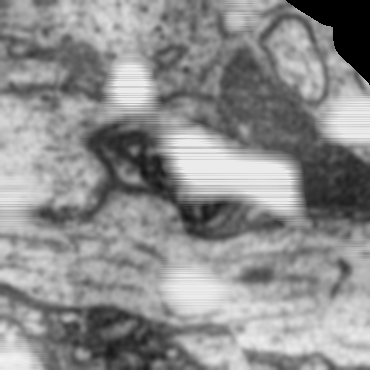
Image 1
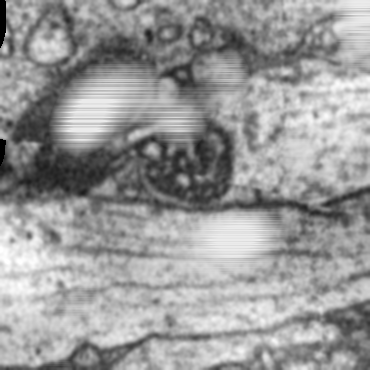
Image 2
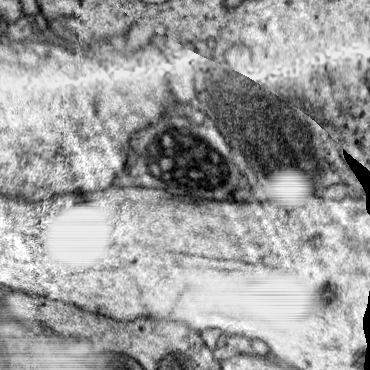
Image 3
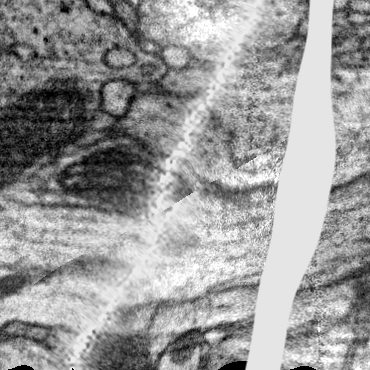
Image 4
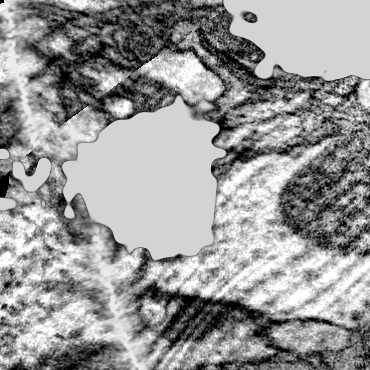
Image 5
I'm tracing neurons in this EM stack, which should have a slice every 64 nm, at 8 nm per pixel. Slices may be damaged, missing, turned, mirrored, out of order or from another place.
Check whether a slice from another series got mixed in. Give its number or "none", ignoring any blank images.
5

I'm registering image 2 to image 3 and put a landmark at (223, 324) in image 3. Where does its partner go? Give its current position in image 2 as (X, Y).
(109, 341)

